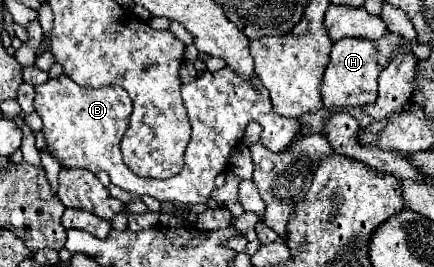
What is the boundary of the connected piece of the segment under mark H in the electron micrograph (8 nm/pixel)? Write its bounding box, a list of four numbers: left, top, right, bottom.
[322,34,405,108]

